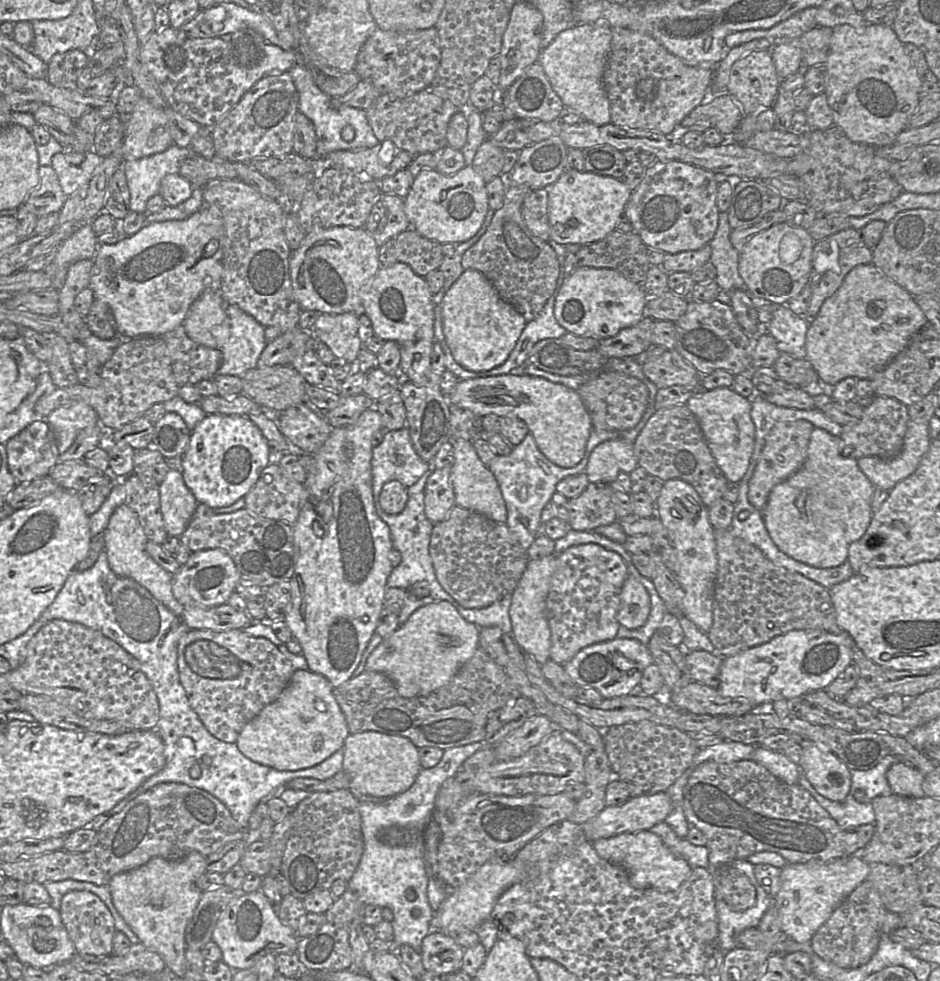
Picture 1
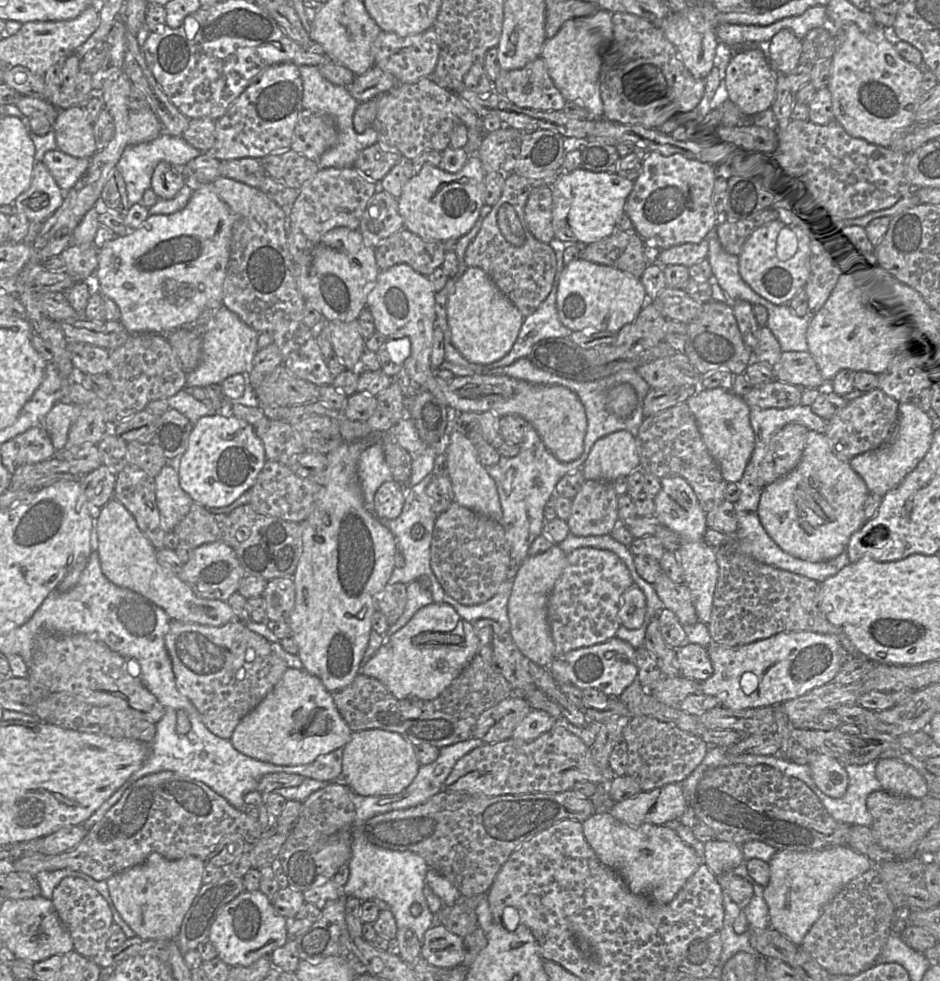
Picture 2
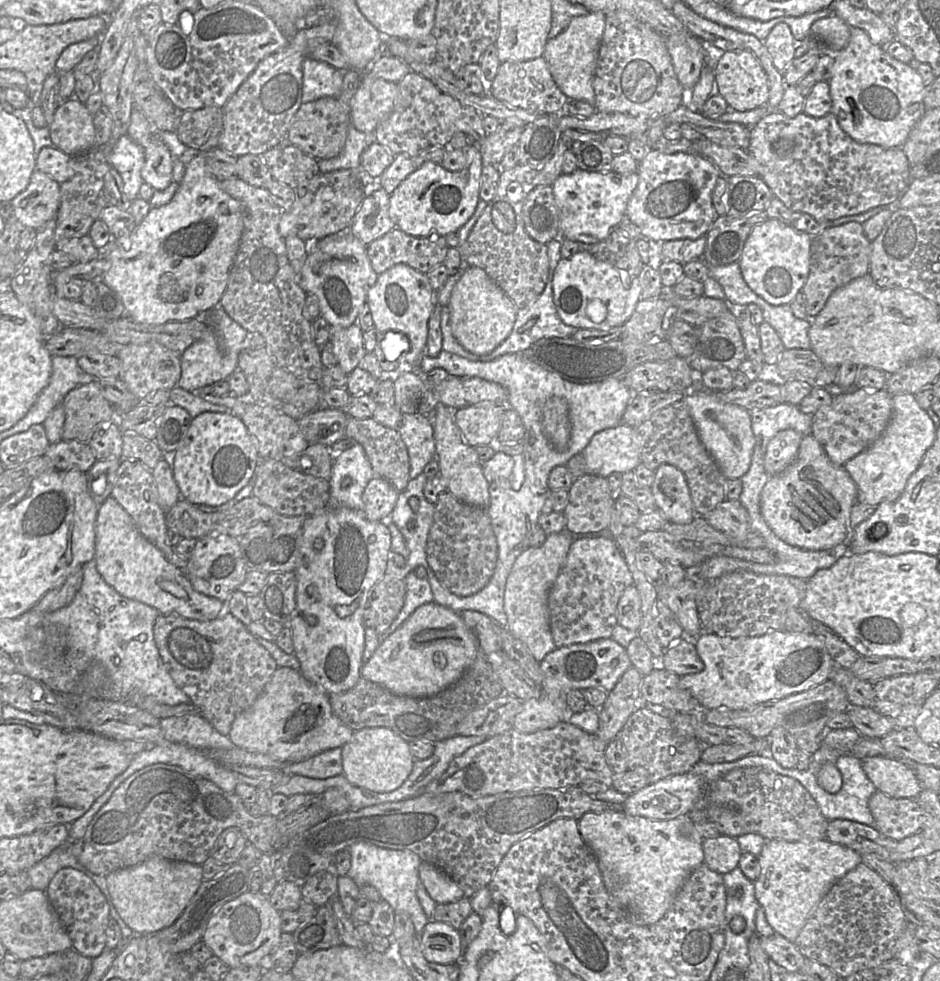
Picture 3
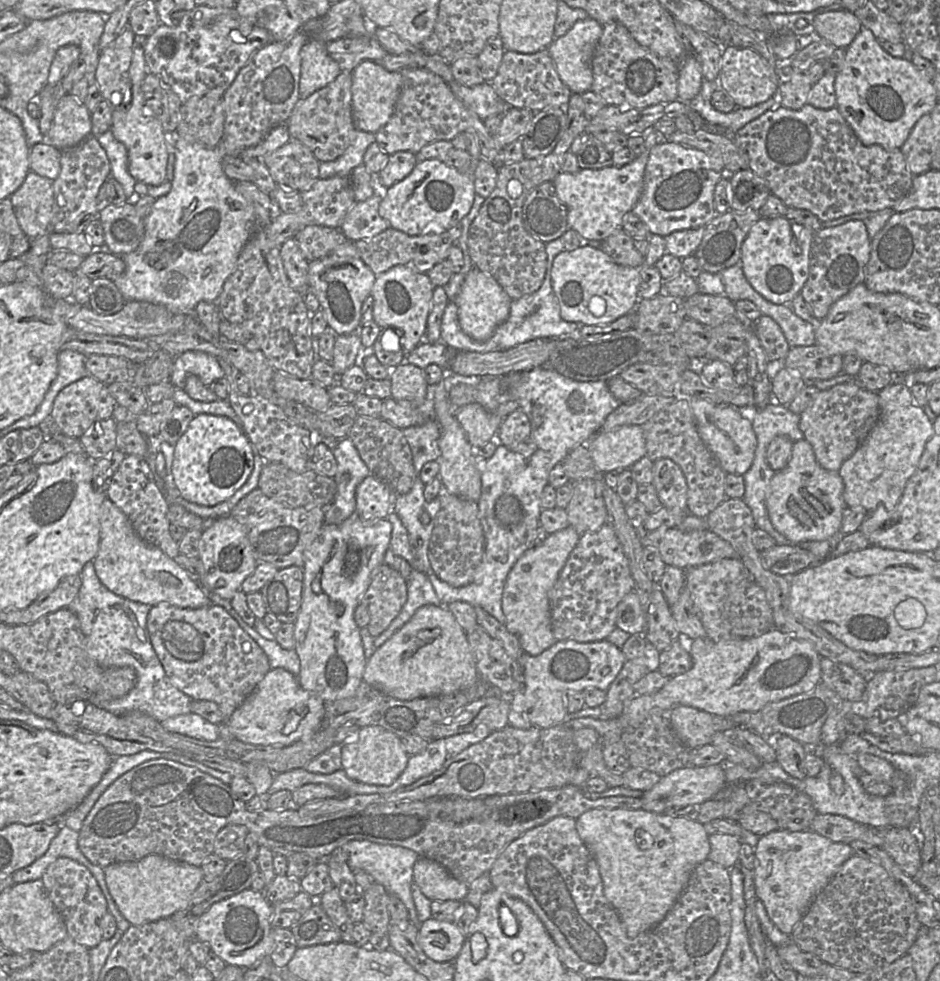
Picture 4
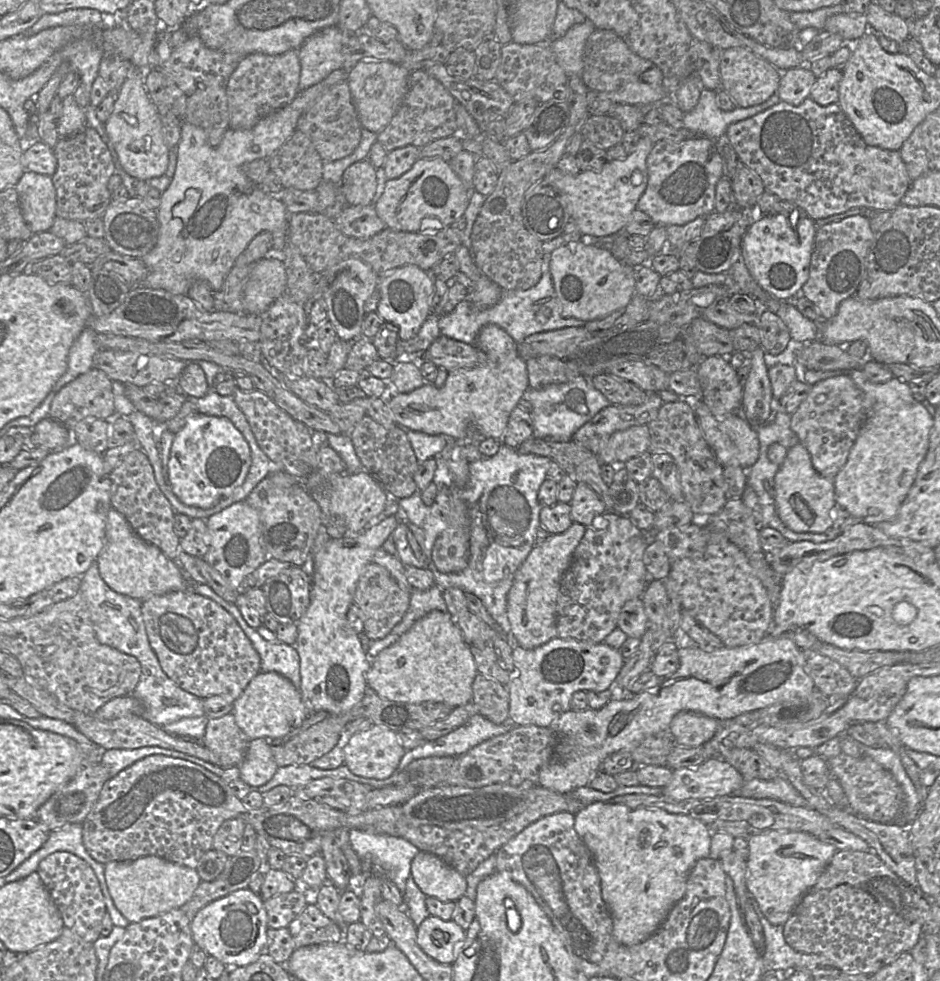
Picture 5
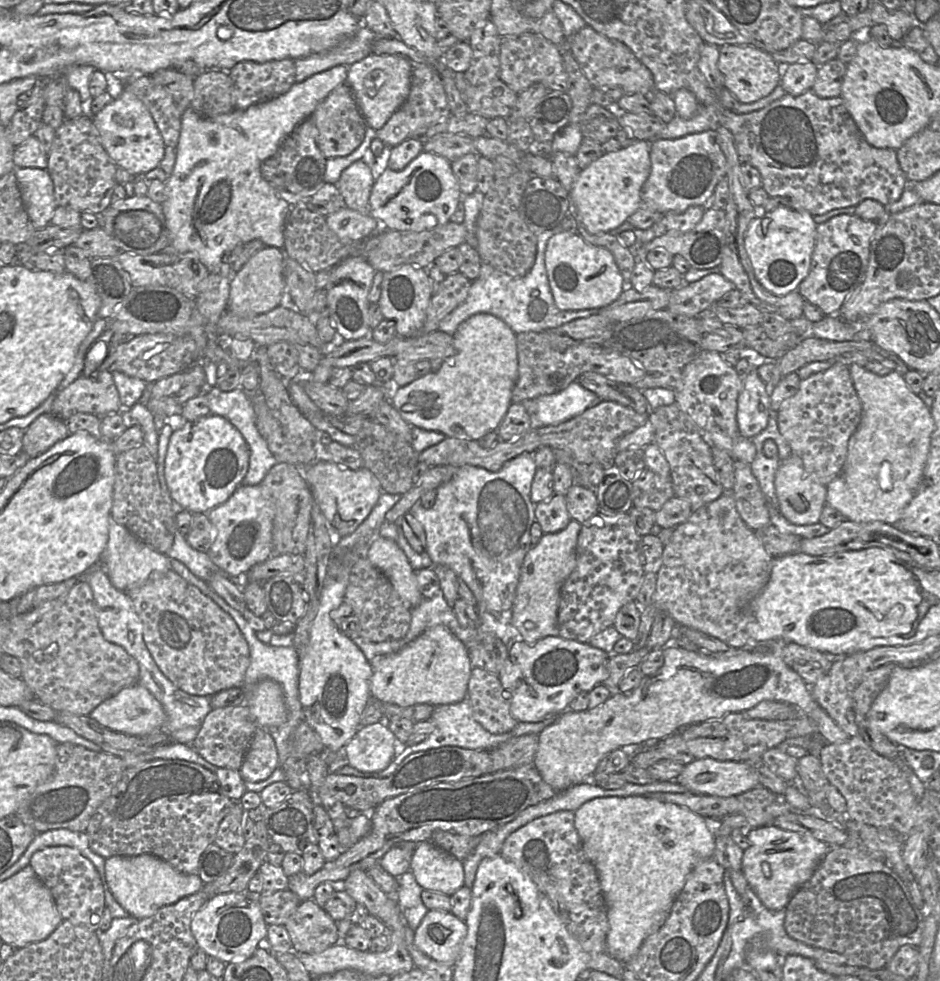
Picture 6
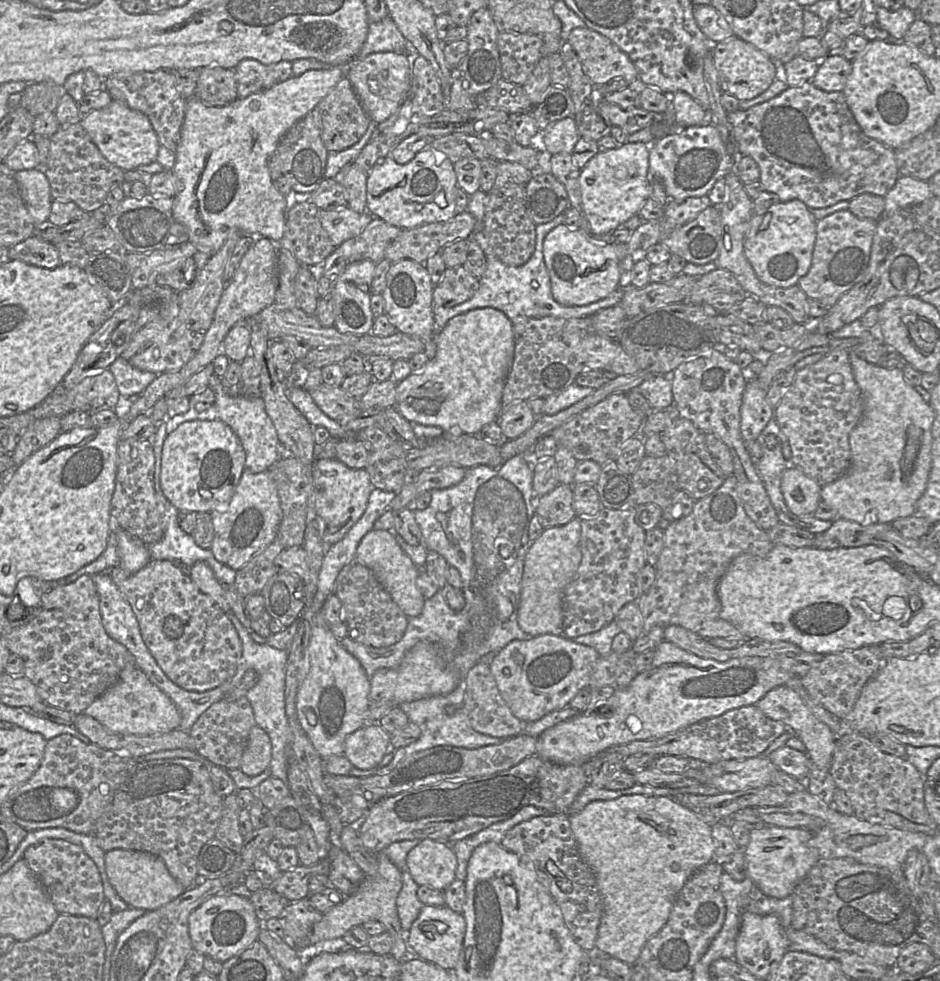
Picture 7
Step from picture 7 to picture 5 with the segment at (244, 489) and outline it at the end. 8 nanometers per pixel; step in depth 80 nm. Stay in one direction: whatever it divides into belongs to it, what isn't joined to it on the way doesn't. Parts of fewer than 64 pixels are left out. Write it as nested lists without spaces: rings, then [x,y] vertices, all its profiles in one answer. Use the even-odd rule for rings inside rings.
[[[246,501],[235,502],[206,520],[208,551],[202,557],[236,590],[242,589],[244,578],[267,560],[261,546],[258,512]]]

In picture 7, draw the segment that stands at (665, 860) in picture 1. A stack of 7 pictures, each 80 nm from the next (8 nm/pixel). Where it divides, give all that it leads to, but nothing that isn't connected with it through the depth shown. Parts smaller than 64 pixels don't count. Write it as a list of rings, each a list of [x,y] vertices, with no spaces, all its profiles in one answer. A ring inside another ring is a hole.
[[[643,794],[624,795],[610,800],[595,800],[588,803],[581,811],[570,816],[571,830],[575,838],[581,858],[592,869],[602,899],[602,916],[596,938],[596,952],[610,956],[633,965],[637,962],[646,942],[658,933],[668,921],[678,893],[688,879],[701,867],[715,858],[715,842],[712,837],[711,825],[706,823],[690,809],[678,803],[673,797],[647,796]]]

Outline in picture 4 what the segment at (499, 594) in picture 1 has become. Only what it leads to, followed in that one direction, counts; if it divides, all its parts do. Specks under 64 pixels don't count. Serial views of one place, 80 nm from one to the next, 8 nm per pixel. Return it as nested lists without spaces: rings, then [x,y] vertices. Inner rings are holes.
[[[443,484],[437,499],[440,509],[434,518],[434,529],[428,548],[429,562],[441,580],[450,586],[462,587],[473,581],[475,570],[484,555],[485,538],[478,517],[478,505],[477,502],[451,494]]]

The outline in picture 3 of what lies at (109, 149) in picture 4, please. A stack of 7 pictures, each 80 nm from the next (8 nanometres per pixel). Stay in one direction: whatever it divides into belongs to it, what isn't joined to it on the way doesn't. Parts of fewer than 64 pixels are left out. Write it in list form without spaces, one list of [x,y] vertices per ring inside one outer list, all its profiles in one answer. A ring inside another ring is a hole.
[[[122,136],[108,155],[109,164],[119,173],[124,192],[132,202],[139,197],[139,189],[144,183],[141,171],[145,164],[144,149],[129,136]]]

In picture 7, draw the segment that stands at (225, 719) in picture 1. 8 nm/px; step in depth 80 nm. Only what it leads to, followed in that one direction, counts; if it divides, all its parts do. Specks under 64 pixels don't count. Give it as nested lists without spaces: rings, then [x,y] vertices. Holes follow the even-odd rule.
[[[152,559],[134,573],[124,572],[118,567],[113,567],[108,573],[131,605],[142,639],[166,676],[185,690],[204,692],[220,686],[235,675],[242,656],[242,643],[226,613],[198,589],[185,568],[170,560]]]

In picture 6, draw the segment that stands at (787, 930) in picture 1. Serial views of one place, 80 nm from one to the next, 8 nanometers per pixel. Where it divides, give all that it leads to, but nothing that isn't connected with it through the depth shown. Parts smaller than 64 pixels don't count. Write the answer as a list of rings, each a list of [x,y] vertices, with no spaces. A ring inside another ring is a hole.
[[[774,825],[753,828],[748,841],[742,872],[762,904],[772,911],[786,908],[795,891],[812,877],[830,849],[828,844],[810,834],[784,830]]]

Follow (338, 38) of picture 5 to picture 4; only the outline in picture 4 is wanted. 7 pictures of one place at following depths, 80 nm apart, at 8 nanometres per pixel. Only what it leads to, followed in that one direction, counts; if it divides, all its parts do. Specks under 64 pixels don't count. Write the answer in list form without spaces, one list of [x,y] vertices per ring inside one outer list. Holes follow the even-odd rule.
[[[323,18],[312,19],[299,32],[309,36],[301,50],[300,99],[327,86],[342,72],[328,51],[327,43],[316,37],[321,30]]]

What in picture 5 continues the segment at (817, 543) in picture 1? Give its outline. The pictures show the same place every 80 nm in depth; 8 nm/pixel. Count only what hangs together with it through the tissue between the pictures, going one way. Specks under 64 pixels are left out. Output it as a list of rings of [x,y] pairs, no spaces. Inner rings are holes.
[[[798,443],[788,449],[784,462],[774,477],[776,511],[794,532],[825,532],[832,527],[833,511],[837,506],[833,479],[821,476],[813,467],[807,449]]]

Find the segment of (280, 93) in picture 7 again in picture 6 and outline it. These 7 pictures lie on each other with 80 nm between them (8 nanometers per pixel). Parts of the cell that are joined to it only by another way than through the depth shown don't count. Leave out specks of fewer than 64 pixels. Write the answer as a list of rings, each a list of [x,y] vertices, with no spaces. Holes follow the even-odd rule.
[[[338,65],[296,82],[290,90],[270,101],[250,106],[246,110],[234,109],[213,118],[200,116],[192,107],[182,115],[182,127],[176,149],[176,162],[166,182],[166,199],[162,203],[170,234],[169,250],[184,254],[194,252],[210,273],[219,273],[227,256],[240,244],[259,239],[266,246],[281,250],[285,246],[285,227],[292,206],[292,198],[280,195],[263,178],[261,164],[275,156],[282,142],[317,106],[339,85],[347,81],[348,67]]]

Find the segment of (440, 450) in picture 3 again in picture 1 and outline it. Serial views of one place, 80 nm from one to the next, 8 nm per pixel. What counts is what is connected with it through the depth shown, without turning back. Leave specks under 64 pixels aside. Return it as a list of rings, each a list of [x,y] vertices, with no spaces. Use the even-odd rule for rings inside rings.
[[[452,437],[448,442],[453,445],[454,461],[451,466],[451,484],[456,505],[497,523],[506,524],[507,509],[500,487],[493,473],[481,462],[472,443]]]

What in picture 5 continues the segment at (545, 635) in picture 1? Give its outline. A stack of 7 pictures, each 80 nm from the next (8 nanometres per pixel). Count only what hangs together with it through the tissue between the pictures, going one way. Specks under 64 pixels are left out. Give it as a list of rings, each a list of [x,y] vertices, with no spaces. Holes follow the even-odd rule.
[[[573,522],[564,532],[549,534],[541,544],[533,547],[516,571],[507,596],[507,616],[513,644],[534,649],[558,636],[557,604],[561,581],[571,565],[574,551],[585,530],[586,526]]]

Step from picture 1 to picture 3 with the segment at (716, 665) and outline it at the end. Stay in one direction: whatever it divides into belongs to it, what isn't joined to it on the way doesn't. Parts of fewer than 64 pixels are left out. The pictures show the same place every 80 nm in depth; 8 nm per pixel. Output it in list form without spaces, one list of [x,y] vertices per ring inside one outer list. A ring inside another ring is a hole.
[[[683,638],[665,649],[657,666],[671,671],[678,676],[699,673],[704,669],[704,663],[697,653],[695,644]]]

